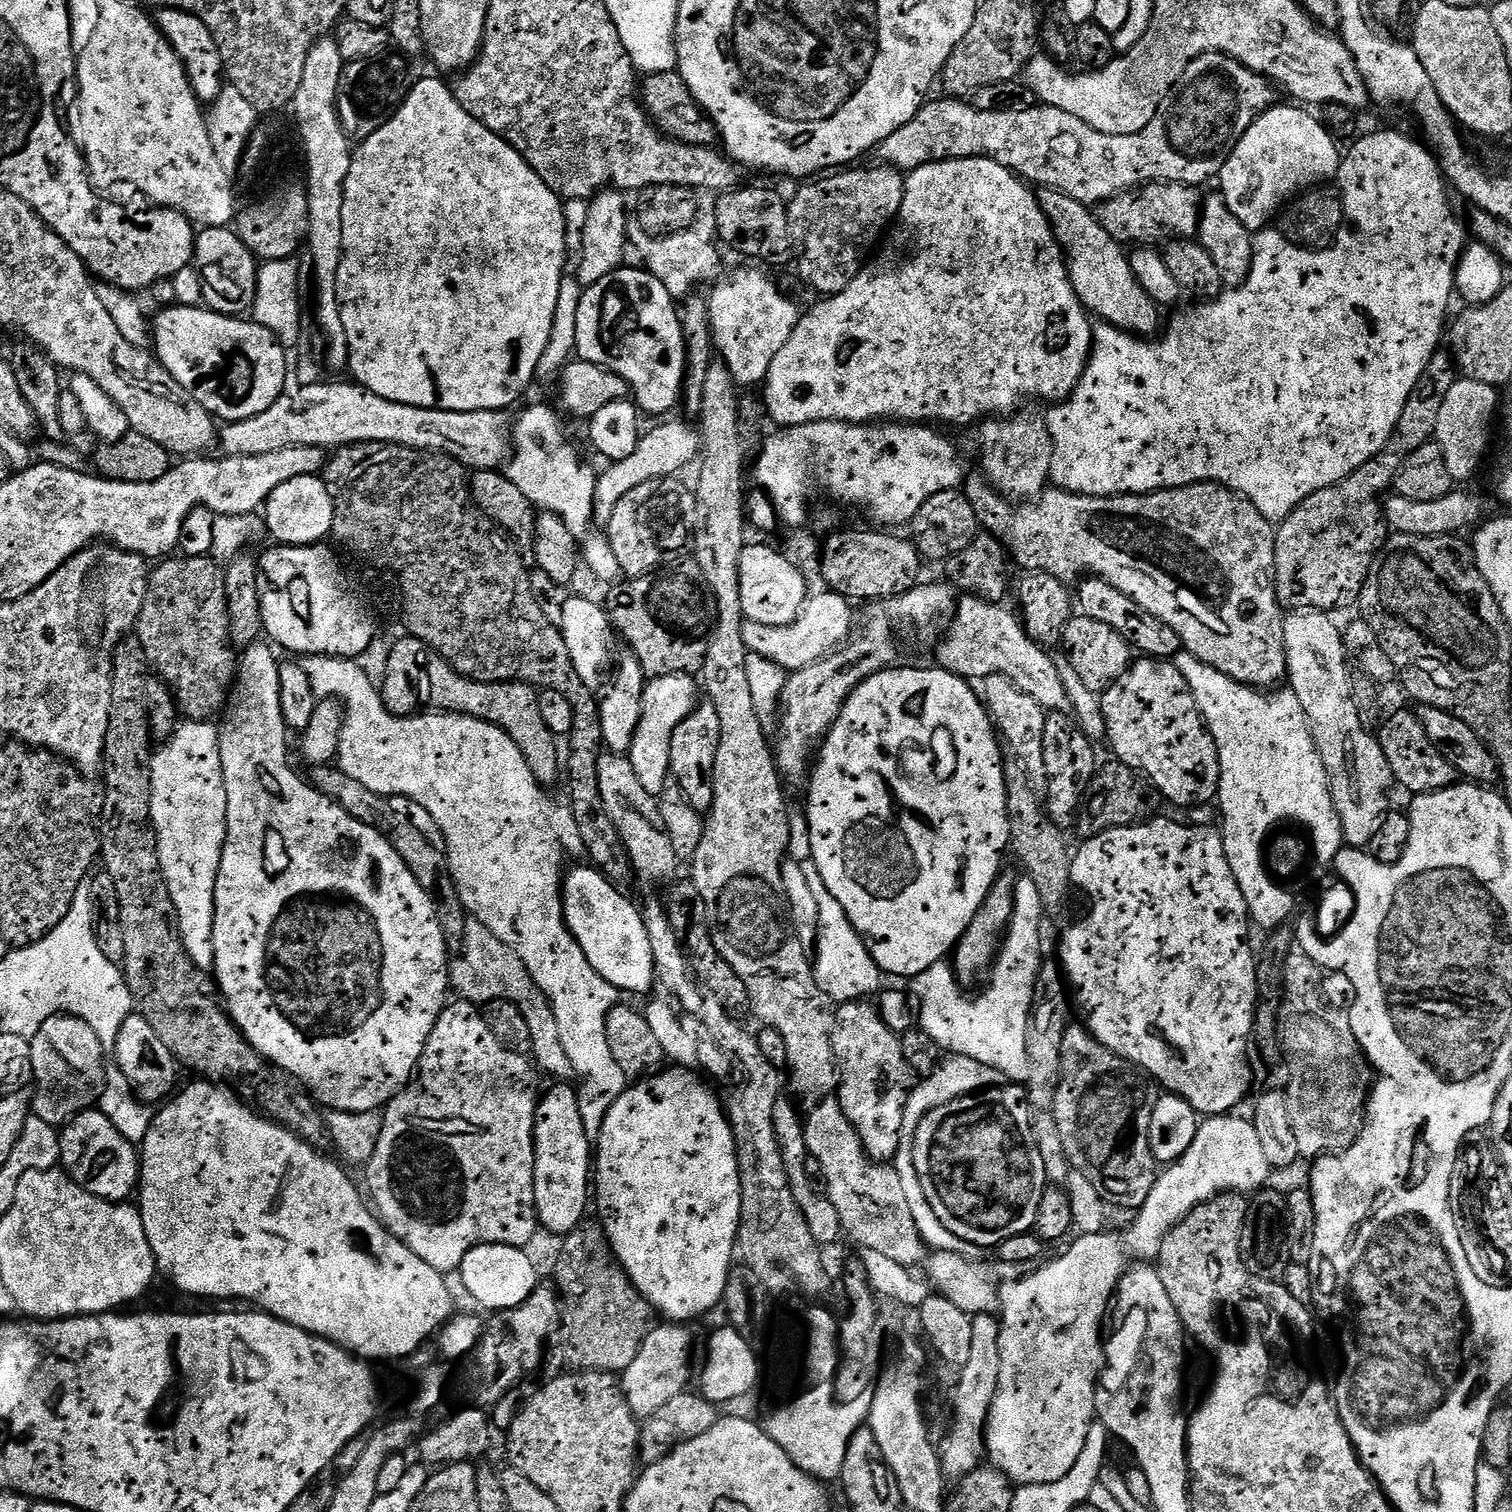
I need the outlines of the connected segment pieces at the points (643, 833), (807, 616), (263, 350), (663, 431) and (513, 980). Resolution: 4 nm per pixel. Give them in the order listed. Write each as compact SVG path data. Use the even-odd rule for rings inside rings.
M605 751L598 762L600 771L600 785L602 786L602 802L606 802L604 811L614 822L614 830L618 830L620 841L628 852L628 860L632 864L632 871L641 876L648 884L664 884L667 880L675 881L676 867L682 864L679 856L674 854L674 846L670 846L670 838L663 827L655 819L643 816L636 808L631 808L624 801L624 796L612 785L612 776L632 776L632 764L627 755L618 752Z
M831 590L823 591L818 593L817 596L815 593L805 603L800 616L792 624L787 624L786 626L762 626L762 622L754 622L753 620L745 622L742 626L742 642L746 642L749 653L762 658L770 658L770 662L782 666L785 672L791 674L810 666L814 662L818 662L824 656L832 655L838 648L847 644L854 632L854 624L852 628L853 605L845 596L840 596L837 592Z
M173 306L165 308L154 320L154 355L160 365L166 369L178 382L182 390L189 392L203 406L209 414L220 422L245 420L254 418L254 414L262 414L286 390L284 384L290 380L289 353L260 324L248 318L224 316L220 312L213 312L207 306L199 308L185 308Z
M672 420L661 428L652 428L641 435L638 446L634 446L634 454L627 458L611 461L608 469L602 471L596 477L596 489L594 490L594 510L592 511L593 521L597 525L611 525L614 509L630 490L638 490L638 486L648 484L652 480L667 481L668 476L680 472L688 463L695 461L702 452L702 436L695 427L683 424L680 420Z
M469 919L466 926L466 934L463 940L459 941L460 957L453 959L450 964L450 988L461 1001L468 1001L477 1006L489 1004L492 1000L509 1000L522 1010L522 1018L530 1026L532 1035L531 1059L546 1071L553 1072L556 1078L564 1078L572 1072L572 1063L566 1054L566 1046L562 1046L562 1038L558 1035L558 1018L554 1018L554 1010L542 994L542 990L530 978L530 970L486 926L482 926L477 920Z

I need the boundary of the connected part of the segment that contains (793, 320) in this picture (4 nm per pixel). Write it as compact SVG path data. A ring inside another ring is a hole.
M748 267L752 268L740 268L729 280L721 279L715 285L717 288L713 290L712 296L707 297L709 322L712 323L712 342L715 351L719 359L730 370L737 385L756 384L760 386L768 376L770 362L774 362L774 354L778 354L778 350L786 346L790 334L794 334L794 326L800 320L802 312L801 309L796 309L795 302L766 273L756 269L759 267Z

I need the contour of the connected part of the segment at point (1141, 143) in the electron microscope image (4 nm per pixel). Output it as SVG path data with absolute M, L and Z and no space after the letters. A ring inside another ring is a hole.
M1207 52L1189 62L1186 66L1186 74L1182 74L1182 78L1172 90L1172 95L1162 102L1158 114L1154 114L1154 118L1150 118L1150 126L1138 130L1138 134L1130 134L1129 136L1102 134L1098 130L1094 130L1094 126L1086 126L1086 122L1082 122L1082 118L1074 118L1074 114L1066 114L1066 110L1058 110L1057 108L1049 108L1047 106L1023 108L1017 112L983 112L972 107L971 103L965 102L963 99L943 98L944 100L934 101L935 99L933 99L931 102L925 103L924 107L918 110L918 114L914 114L914 118L910 118L910 122L906 122L906 126L894 130L894 134L890 134L890 138L883 140L874 149L874 156L877 156L875 159L879 163L888 164L890 167L897 168L905 174L939 160L975 160L977 158L993 160L1002 166L1006 166L1011 172L1015 172L1017 176L1023 178L1029 185L1039 186L1040 188L1052 188L1055 192L1066 194L1083 204L1099 206L1104 201L1116 196L1118 192L1128 192L1130 189L1138 188L1142 184L1163 182L1166 184L1204 186L1207 180L1215 181L1219 177L1220 171L1226 166L1228 156L1234 150L1234 146L1238 146L1242 134L1246 134L1246 130L1250 130L1253 122L1277 103L1276 92L1278 93L1277 85L1273 84L1267 76L1250 70L1242 62L1230 58L1224 52Z

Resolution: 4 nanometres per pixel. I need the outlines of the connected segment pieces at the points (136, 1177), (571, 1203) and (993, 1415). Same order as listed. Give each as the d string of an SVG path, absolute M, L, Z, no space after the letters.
M99 1110L79 1112L67 1124L63 1125L60 1132L60 1164L63 1171L72 1177L73 1182L79 1188L84 1188L98 1198L113 1202L127 1201L128 1195L131 1192L133 1195L137 1191L142 1180L142 1160L138 1155L137 1145L131 1144L126 1138L122 1138L122 1134L118 1134L118 1126L114 1126L111 1118Z
M568 1082L556 1085L539 1097L536 1105L535 1142L536 1165L534 1166L534 1198L536 1219L539 1227L557 1232L560 1238L573 1232L584 1223L590 1200L590 1169L594 1164L594 1148L586 1138L580 1113L580 1097L577 1089Z
M1104 1232L1098 1234L1077 1235L1076 1241L1065 1250L1061 1256L1053 1258L1049 1264L1041 1263L1040 1269L1029 1271L1027 1275L1012 1283L1006 1283L1002 1288L1002 1303L1004 1302L1004 1316L999 1317L1000 1322L1000 1373L998 1374L998 1390L994 1394L992 1409L988 1412L988 1427L986 1429L986 1456L991 1467L997 1468L1006 1474L1013 1485L1045 1484L1058 1482L1070 1474L1070 1466L1078 1462L1078 1454L1082 1454L1082 1446L1086 1444L1086 1434L1090 1434L1090 1426L1098 1416L1098 1403L1096 1404L1096 1384L1101 1379L1102 1365L1105 1363L1102 1334L1100 1338L1100 1320L1105 1319L1105 1312L1111 1303L1116 1285L1119 1283L1126 1269L1124 1262L1124 1248L1116 1236L1108 1236Z

